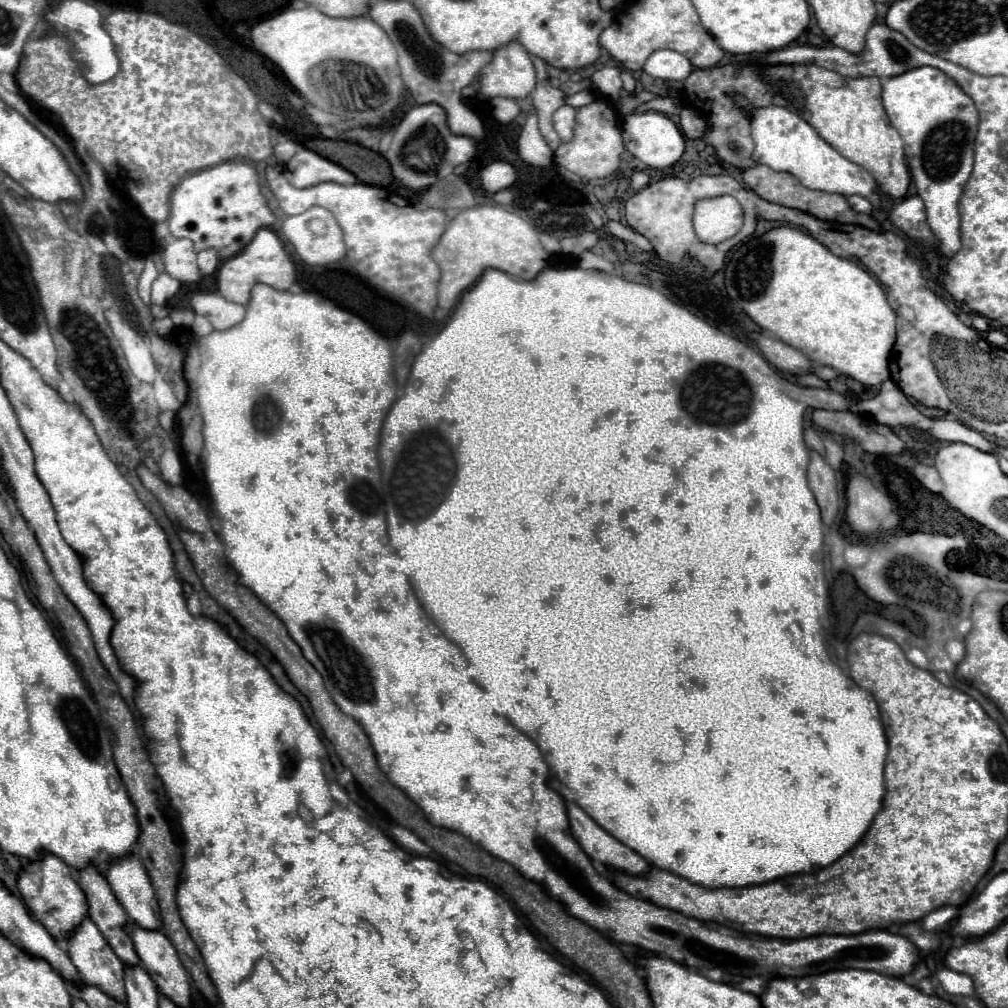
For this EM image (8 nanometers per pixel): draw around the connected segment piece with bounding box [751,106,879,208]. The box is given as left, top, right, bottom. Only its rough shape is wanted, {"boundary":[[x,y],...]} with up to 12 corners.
{"boundary":[[757,108],[751,158],[805,188],[859,194],[879,208],[865,168],[799,114]]}

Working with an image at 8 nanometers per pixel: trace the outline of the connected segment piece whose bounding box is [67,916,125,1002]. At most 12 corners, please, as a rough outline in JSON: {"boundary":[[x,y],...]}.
{"boundary":[[89,916],[67,940],[85,984],[125,1000],[123,962]]}

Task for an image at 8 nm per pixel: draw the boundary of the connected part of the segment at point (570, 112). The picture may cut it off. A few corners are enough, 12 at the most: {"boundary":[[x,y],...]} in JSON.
{"boundary":[[565,104],[553,114],[553,124],[563,142],[573,136],[577,108]]}

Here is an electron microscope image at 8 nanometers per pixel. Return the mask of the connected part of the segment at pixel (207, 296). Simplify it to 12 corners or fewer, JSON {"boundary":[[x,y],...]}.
{"boundary":[[213,292],[195,294],[191,308],[215,330],[233,328],[245,306]]}

